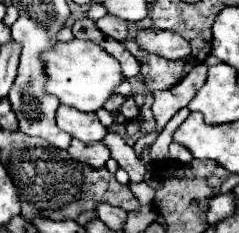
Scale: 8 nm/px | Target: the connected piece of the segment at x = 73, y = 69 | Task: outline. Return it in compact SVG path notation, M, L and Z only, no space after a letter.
M88 40L58 42L54 48L42 54L46 62L46 92L56 96L64 106L72 106L82 112L98 112L104 108L106 100L114 96L114 90L124 82L120 76L120 64L98 44Z

